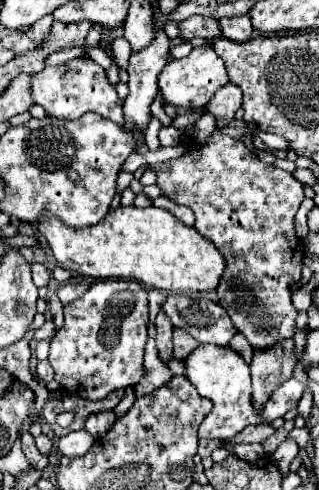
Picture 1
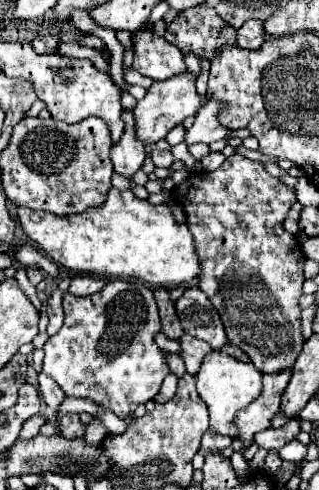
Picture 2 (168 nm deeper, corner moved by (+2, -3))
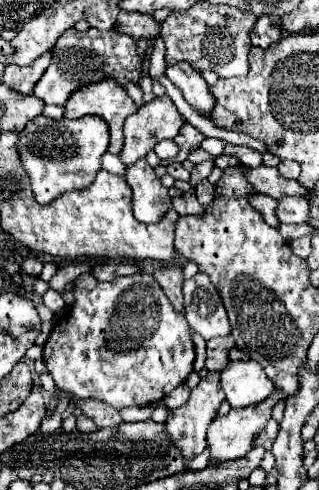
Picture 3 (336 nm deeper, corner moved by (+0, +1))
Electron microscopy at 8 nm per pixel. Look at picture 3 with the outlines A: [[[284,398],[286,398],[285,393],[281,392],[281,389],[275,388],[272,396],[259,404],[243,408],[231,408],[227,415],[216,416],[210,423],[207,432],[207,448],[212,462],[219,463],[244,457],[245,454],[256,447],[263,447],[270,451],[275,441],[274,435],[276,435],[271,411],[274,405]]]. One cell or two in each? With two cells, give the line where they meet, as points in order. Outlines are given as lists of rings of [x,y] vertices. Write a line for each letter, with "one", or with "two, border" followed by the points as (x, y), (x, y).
A: two, border (272, 417), (252, 439), (251, 445), (253, 447)

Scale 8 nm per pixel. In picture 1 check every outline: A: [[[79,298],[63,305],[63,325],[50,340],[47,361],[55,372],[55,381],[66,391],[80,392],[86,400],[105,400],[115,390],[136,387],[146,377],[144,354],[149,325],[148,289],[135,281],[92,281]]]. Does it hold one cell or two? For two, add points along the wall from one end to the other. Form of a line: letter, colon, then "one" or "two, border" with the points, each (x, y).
A: one

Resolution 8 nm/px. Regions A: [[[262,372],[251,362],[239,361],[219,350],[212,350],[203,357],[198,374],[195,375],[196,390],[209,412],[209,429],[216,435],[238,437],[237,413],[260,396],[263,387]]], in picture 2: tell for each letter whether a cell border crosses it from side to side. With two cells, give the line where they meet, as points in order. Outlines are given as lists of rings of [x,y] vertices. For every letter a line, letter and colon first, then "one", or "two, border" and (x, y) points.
A: one

